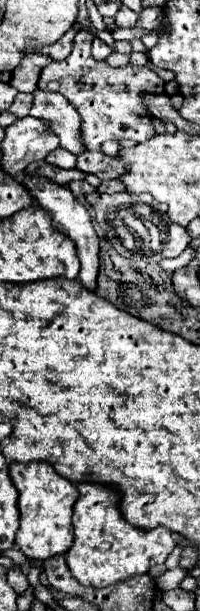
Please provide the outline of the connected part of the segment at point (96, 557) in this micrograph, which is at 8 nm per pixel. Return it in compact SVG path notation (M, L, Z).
M80 482L76 484L80 496L74 504L74 542L66 552L66 562L70 574L82 586L104 588L126 580L136 574L146 574L148 568L156 564L164 564L166 556L176 546L172 532L164 526L142 530L128 524L120 512L120 494L112 490L112 486L96 484L96 482Z

